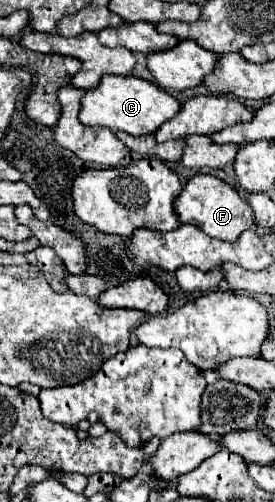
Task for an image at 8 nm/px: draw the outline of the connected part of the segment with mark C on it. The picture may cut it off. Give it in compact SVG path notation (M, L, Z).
M104 75L100 83L88 89L80 103L80 123L86 127L108 127L130 135L152 135L164 121L180 111L180 103L150 81L132 75Z

